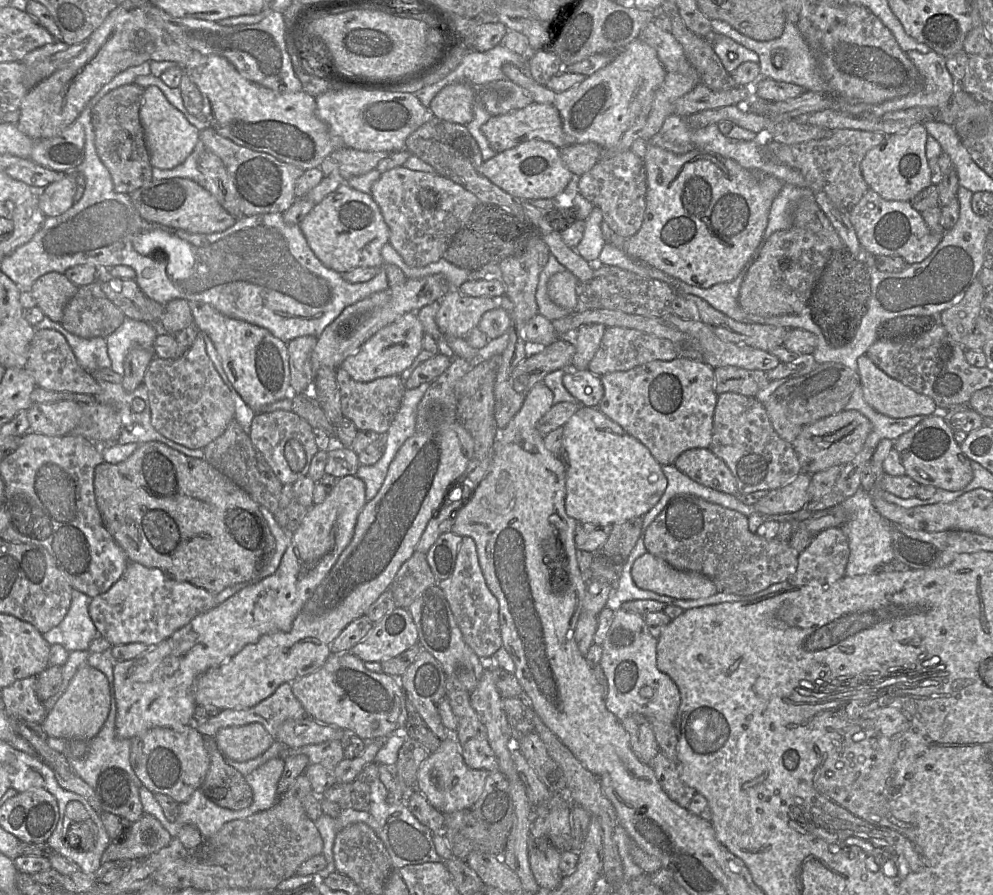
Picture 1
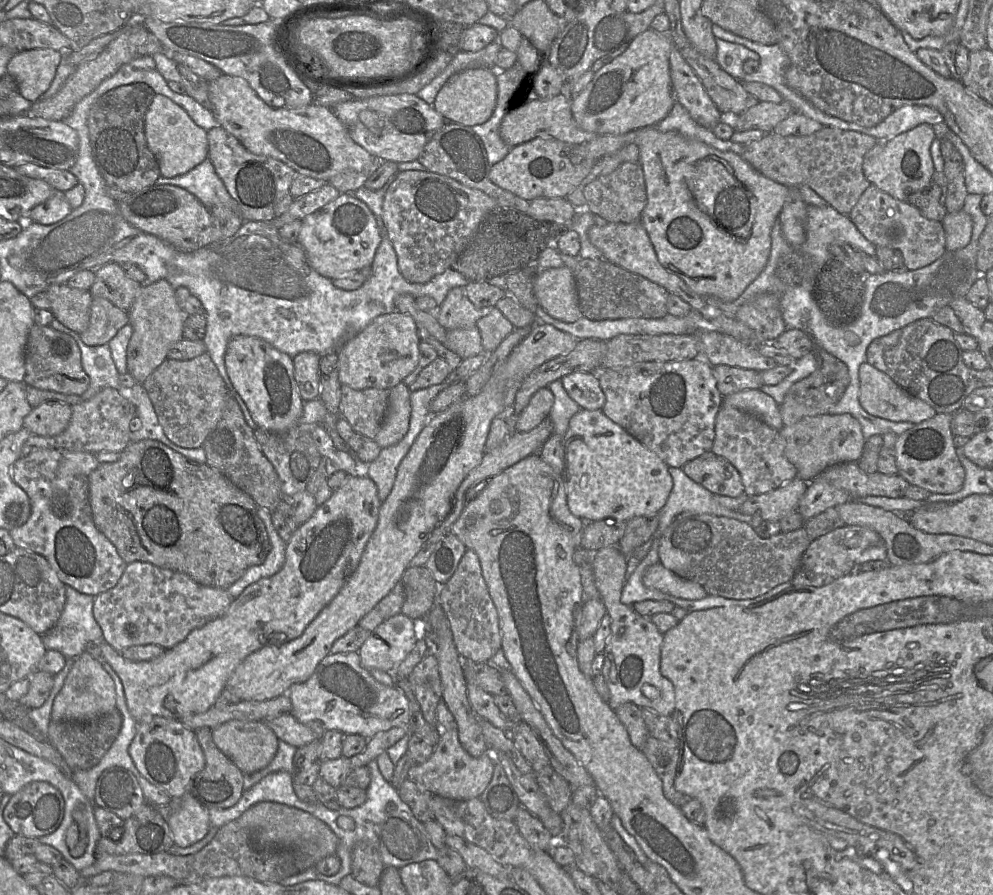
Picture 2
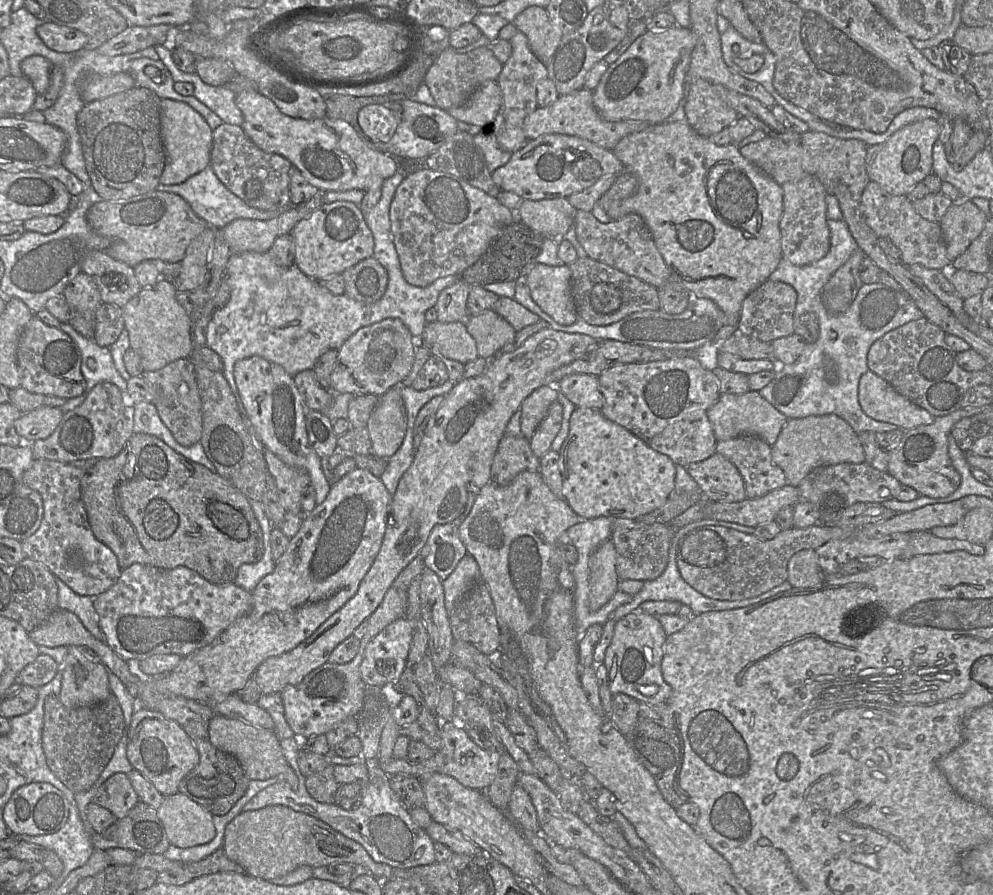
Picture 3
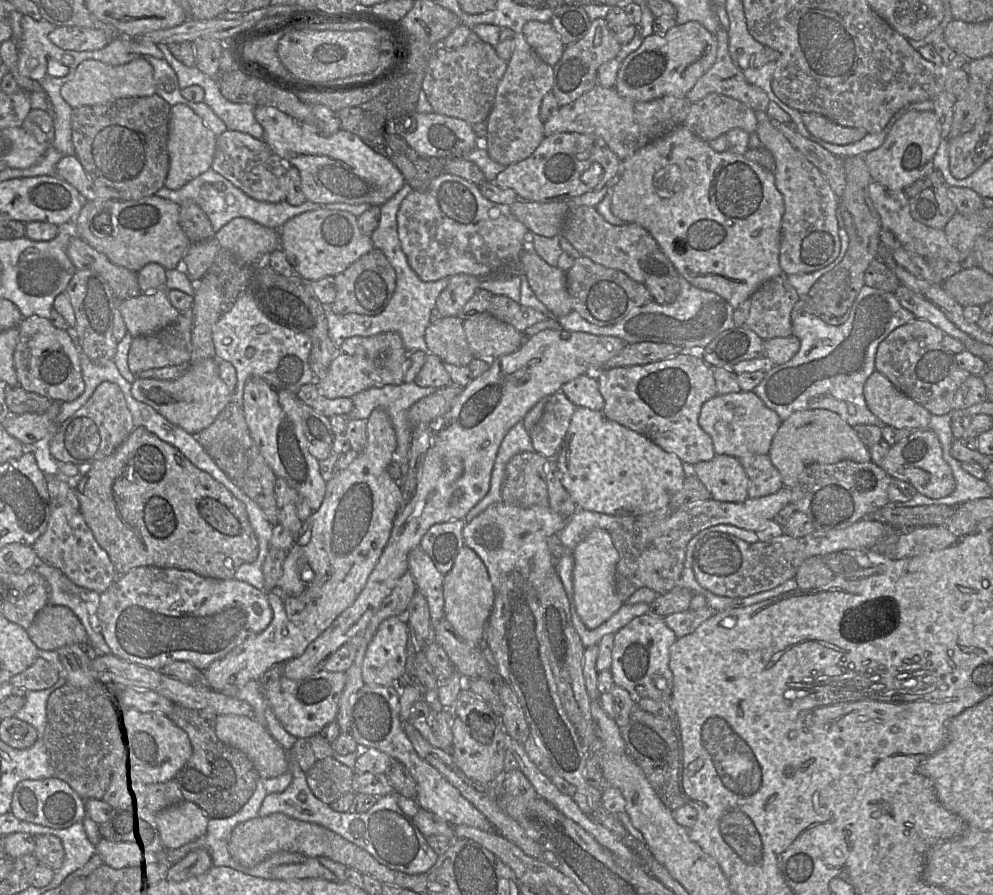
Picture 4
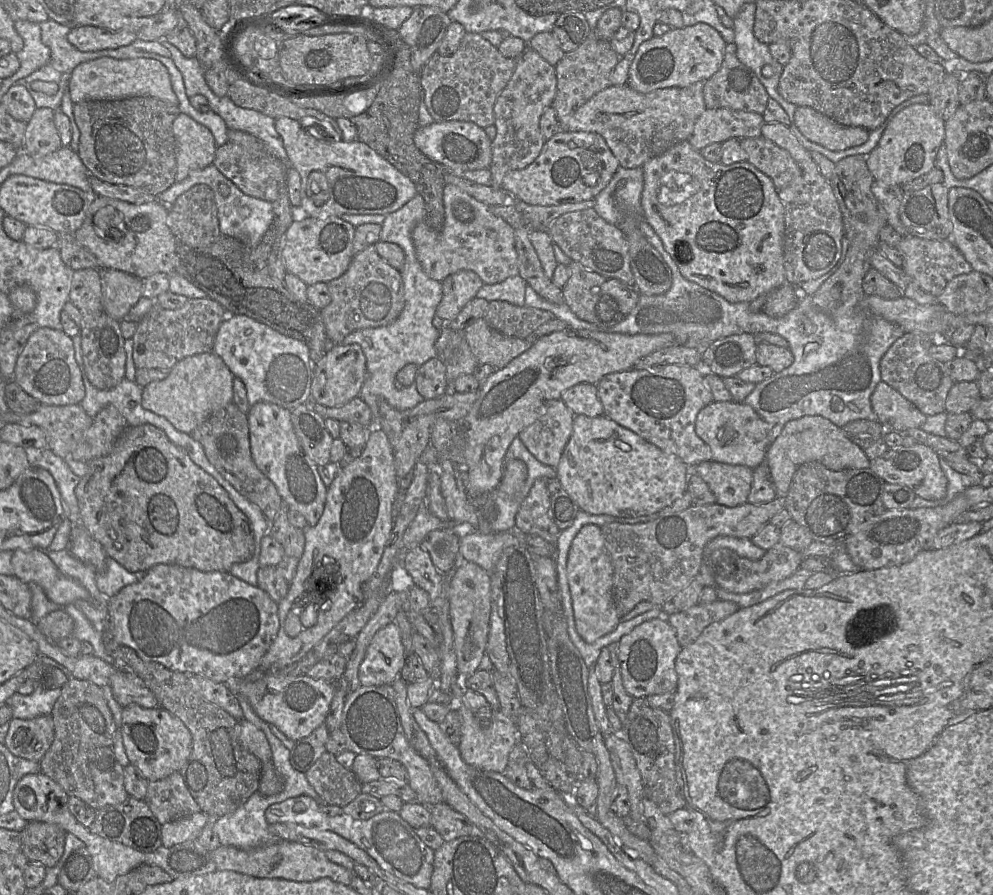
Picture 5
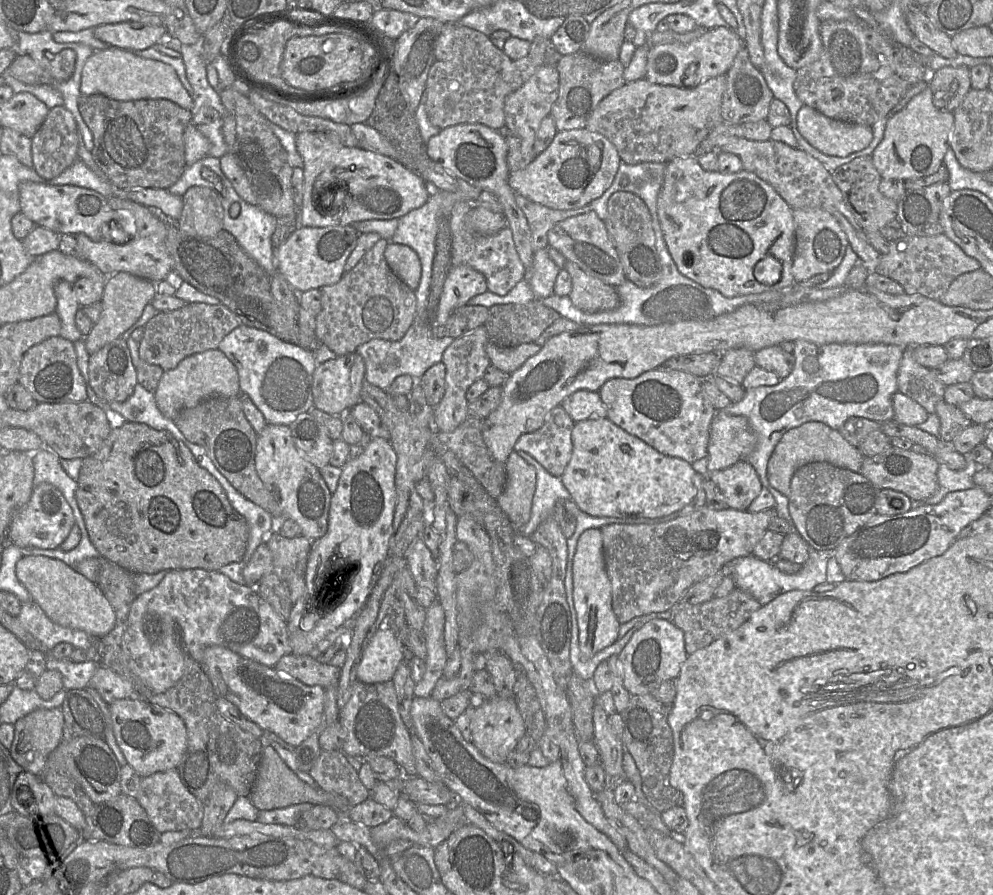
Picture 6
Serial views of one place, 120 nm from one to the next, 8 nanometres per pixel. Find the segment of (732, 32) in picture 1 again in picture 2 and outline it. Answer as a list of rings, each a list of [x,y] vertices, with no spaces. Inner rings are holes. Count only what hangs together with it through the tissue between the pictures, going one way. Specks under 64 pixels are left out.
[[[717,24],[712,25],[712,32],[715,38],[719,38],[728,42],[732,42],[735,44],[740,44],[745,46],[746,48],[756,52],[759,55],[759,68],[757,69],[756,72],[752,74],[747,74],[746,73],[746,81],[754,81],[754,82],[761,82],[764,84],[767,84],[774,88],[781,96],[782,98],[789,102],[795,109],[795,112],[801,113],[819,123],[821,123],[824,127],[835,127],[839,128],[842,130],[850,130],[850,131],[857,131],[864,133],[864,128],[859,128],[859,129],[854,129],[853,125],[858,125],[853,122],[847,122],[842,119],[839,119],[837,117],[830,116],[815,106],[813,106],[808,100],[806,100],[804,97],[799,95],[797,92],[794,90],[790,89],[786,83],[785,83],[785,73],[789,67],[789,58],[785,51],[783,50],[782,46],[777,43],[777,44],[772,44],[772,45],[763,45],[757,42],[753,42],[749,39],[740,37]]]

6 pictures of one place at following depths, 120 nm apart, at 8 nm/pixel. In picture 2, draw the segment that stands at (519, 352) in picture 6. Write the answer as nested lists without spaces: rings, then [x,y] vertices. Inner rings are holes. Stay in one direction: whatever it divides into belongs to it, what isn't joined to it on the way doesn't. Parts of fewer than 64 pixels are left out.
[[[497,307],[485,311],[485,314],[476,322],[476,327],[480,332],[485,353],[493,352],[515,329]]]

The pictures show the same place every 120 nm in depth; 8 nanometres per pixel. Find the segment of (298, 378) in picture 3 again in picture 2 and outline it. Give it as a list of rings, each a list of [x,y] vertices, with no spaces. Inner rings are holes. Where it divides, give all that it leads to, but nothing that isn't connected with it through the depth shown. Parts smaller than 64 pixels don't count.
[[[310,351],[300,352],[294,357],[294,378],[299,394],[304,401],[319,398],[320,375],[319,362],[321,356]]]

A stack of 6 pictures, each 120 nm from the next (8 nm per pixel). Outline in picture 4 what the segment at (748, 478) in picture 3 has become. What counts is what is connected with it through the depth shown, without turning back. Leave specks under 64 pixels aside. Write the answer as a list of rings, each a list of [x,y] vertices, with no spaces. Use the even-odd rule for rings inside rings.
[[[744,454],[738,459],[749,478],[748,497],[770,495],[783,487],[781,474],[768,454]]]

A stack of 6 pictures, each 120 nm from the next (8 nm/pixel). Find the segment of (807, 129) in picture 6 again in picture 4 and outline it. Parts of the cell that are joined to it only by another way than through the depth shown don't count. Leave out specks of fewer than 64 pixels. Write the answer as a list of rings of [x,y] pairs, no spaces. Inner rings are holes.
[[[802,112],[802,119],[812,135],[836,145],[858,142],[868,133],[863,128],[842,126],[813,112]]]

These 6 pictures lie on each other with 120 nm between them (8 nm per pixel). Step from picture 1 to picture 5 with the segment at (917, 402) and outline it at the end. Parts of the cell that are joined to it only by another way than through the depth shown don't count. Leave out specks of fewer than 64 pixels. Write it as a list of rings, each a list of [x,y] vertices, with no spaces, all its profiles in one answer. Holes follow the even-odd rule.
[[[881,380],[871,395],[871,406],[887,430],[899,433],[921,428],[927,416],[892,386]]]

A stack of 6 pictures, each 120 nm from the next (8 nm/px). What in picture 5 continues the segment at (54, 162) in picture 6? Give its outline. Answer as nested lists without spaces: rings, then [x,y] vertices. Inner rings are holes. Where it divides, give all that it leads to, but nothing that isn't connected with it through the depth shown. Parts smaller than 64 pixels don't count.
[[[37,108],[25,129],[24,150],[33,156],[45,156],[62,147],[55,125],[54,110]]]

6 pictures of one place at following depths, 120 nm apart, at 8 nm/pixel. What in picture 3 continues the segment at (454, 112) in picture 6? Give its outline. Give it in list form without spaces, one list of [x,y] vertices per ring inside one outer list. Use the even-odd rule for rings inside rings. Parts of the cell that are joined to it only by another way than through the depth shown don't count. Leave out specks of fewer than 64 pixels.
[[[482,46],[467,53],[458,53],[448,47],[436,56],[423,82],[429,88],[436,107],[448,111],[463,105],[482,83],[497,80],[502,67],[503,64],[494,56],[490,46]]]

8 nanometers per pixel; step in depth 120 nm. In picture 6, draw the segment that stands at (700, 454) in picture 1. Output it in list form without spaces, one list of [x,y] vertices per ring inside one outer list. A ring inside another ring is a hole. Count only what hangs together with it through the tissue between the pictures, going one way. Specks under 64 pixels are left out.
[[[746,460],[708,472],[707,477],[719,487],[727,506],[740,511],[747,510],[762,489],[759,475]]]

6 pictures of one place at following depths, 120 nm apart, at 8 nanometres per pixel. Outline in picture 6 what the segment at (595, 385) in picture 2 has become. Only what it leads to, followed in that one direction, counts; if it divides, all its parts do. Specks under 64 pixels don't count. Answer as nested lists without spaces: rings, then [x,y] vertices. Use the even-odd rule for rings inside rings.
[[[578,390],[567,396],[560,404],[574,422],[592,417],[604,418],[607,408],[603,403],[599,391]]]

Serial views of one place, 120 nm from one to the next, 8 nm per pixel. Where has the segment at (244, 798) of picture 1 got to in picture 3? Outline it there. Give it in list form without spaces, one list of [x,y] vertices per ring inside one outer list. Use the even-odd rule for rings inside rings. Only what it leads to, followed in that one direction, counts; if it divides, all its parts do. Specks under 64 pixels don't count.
[[[191,720],[182,726],[199,753],[199,763],[180,782],[179,793],[202,806],[213,816],[227,814],[246,793],[250,779],[238,760],[219,749],[209,739],[209,721]]]

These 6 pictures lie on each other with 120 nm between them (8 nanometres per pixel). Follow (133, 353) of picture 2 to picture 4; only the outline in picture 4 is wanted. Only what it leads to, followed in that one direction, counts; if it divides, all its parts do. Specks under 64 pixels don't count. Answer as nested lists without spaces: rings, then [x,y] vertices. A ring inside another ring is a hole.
[[[166,287],[122,300],[119,310],[132,337],[153,334],[174,322],[180,314],[170,303]]]

